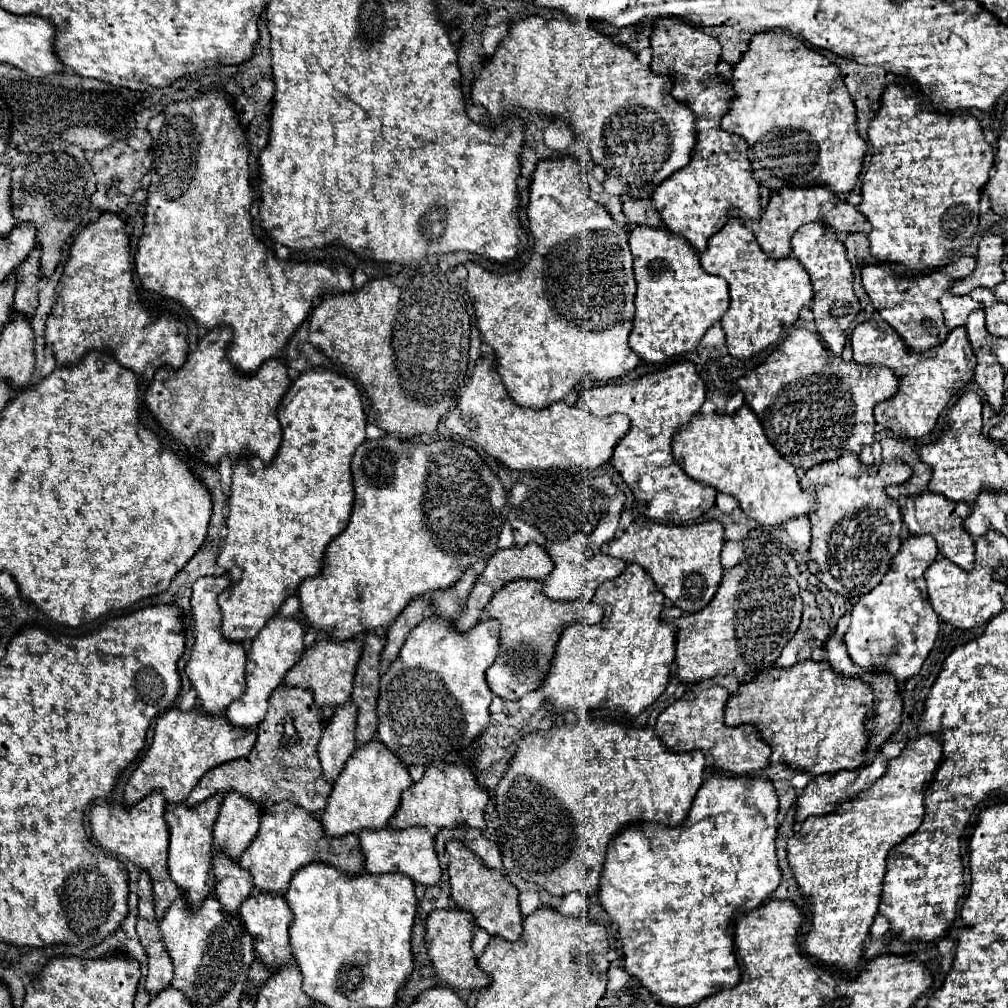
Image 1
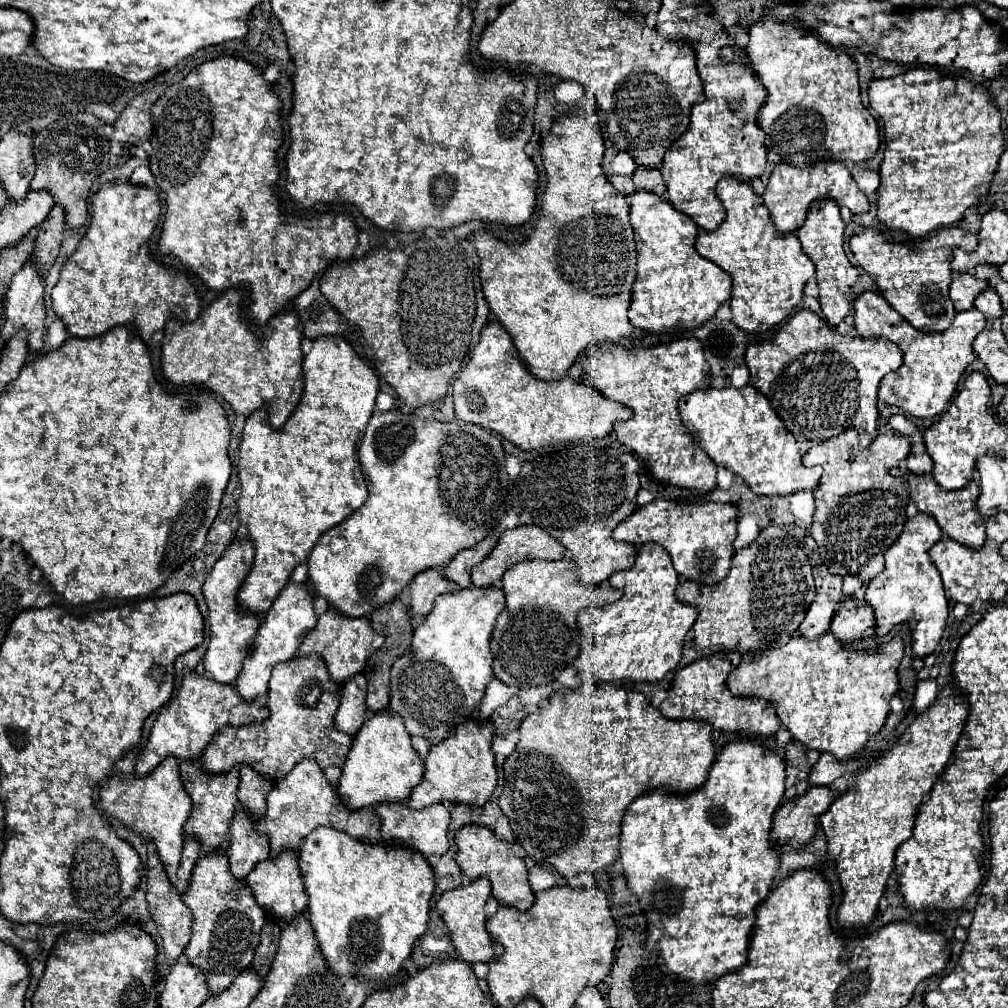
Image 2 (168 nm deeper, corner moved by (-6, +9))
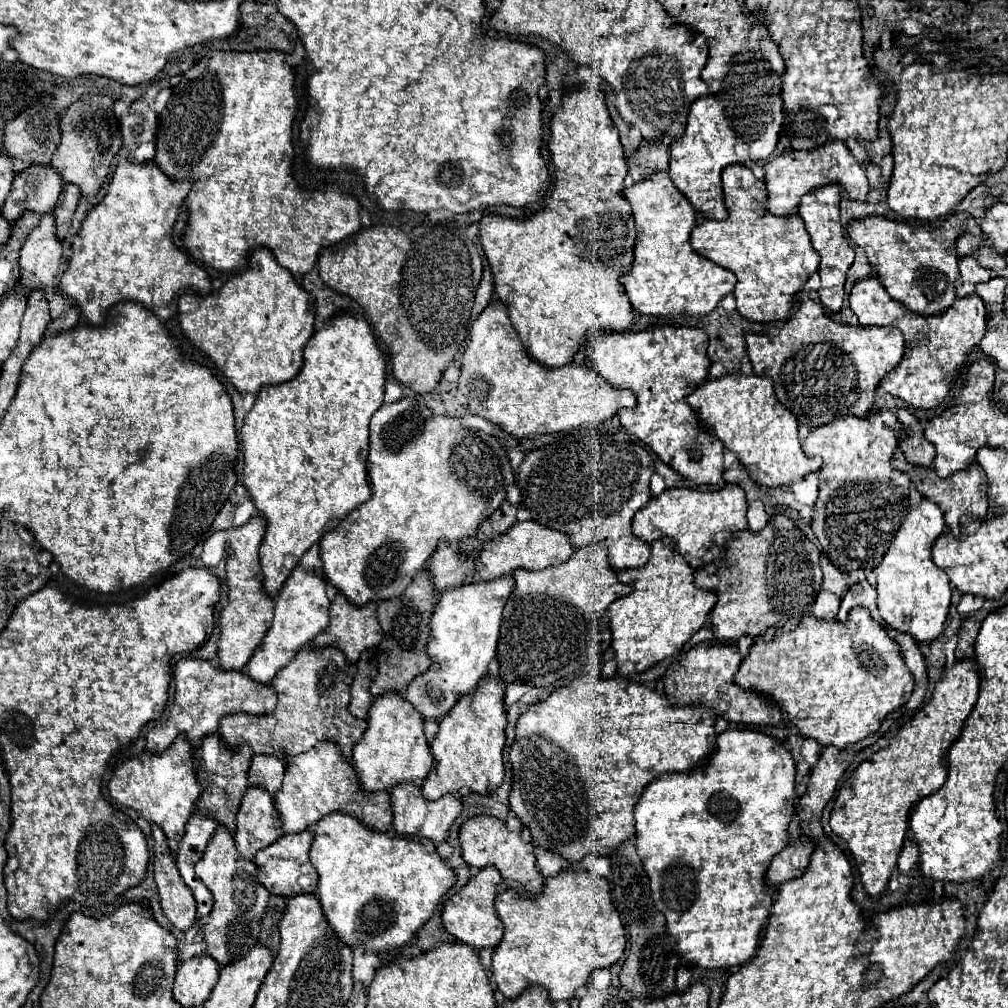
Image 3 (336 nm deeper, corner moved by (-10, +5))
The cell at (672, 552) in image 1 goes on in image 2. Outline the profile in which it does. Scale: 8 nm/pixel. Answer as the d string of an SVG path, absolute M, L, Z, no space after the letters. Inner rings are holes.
M656 498L654 502L640 506L630 518L626 518L614 530L616 540L630 544L656 542L670 552L676 572L682 580L696 580L700 584L716 584L726 578L730 568L730 558L734 556L734 540L738 524L738 508L724 502L678 502Z

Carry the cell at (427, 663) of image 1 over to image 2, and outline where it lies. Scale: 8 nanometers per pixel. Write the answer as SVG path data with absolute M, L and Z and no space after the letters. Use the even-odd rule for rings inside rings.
M496 586L466 588L450 594L442 594L434 600L434 608L424 622L414 630L410 654L398 658L392 666L390 678L390 710L404 718L406 730L412 736L424 736L430 744L438 744L450 734L450 730L472 716L484 698L484 690L494 678L490 636L498 614L504 610L504 592Z

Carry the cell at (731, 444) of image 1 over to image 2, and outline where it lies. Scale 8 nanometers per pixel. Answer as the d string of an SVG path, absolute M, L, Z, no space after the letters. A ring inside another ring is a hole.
M742 386L742 388L704 388L692 394L686 394L680 398L680 418L686 424L686 428L694 434L698 446L706 450L706 454L720 466L726 466L734 474L742 476L750 490L760 496L790 496L798 490L814 490L821 478L823 468L819 465L814 468L806 468L802 464L800 450L796 446L794 436L788 432L784 422L778 418L776 410L770 406L768 398L756 390L754 386Z

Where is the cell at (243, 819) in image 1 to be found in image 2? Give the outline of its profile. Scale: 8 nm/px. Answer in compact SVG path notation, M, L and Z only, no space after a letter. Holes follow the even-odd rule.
M240 766L240 786L238 800L240 804L254 814L254 818L266 812L266 794L272 790L272 778L260 772L254 772L250 766Z

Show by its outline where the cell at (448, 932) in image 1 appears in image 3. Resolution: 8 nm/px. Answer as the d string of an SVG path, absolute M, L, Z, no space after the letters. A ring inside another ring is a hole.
M494 866L482 868L466 886L462 886L454 896L450 896L444 902L442 910L442 922L444 928L462 944L472 946L474 950L484 950L484 948L496 948L502 940L504 926L496 916L494 910L494 898L496 898L496 888L502 884L502 876Z

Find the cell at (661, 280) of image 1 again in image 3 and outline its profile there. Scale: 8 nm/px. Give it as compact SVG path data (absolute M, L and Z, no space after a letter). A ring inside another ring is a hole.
M654 174L654 178L650 176L636 182L622 194L632 206L638 234L634 266L626 276L622 276L632 308L642 316L652 318L710 314L718 302L734 290L736 276L692 250L690 232L696 226L696 212L690 202L678 194L668 174Z

